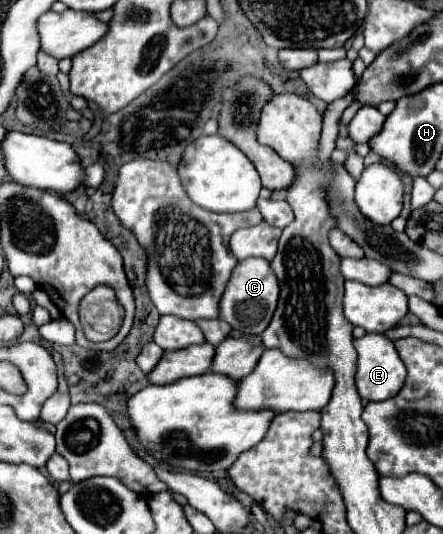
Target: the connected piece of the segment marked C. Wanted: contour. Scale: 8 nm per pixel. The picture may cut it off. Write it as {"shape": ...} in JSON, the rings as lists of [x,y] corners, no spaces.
{"shape":[[[245,258],[233,268],[231,280],[221,298],[221,318],[227,320],[233,326],[233,330],[241,330],[247,334],[261,334],[271,322],[271,316],[277,308],[277,298],[279,298],[279,282],[269,262],[263,258]]]}

